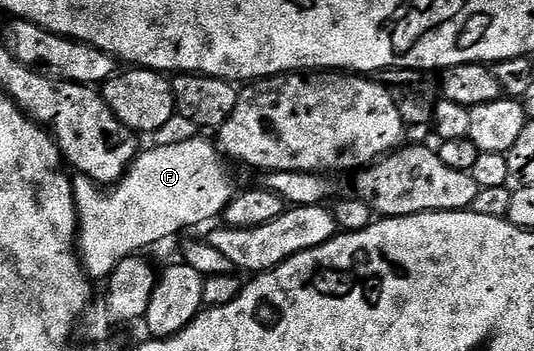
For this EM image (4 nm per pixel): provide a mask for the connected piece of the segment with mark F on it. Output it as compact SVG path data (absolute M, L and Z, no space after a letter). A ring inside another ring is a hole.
M186 138L155 150L143 149L121 182L111 189L114 190L111 194L105 194L102 191L105 189L91 178L73 179L80 223L80 257L91 279L109 279L126 258L146 252L149 246L189 226L202 226L225 211L235 196L236 187L226 171L227 163L219 147L210 142Z

